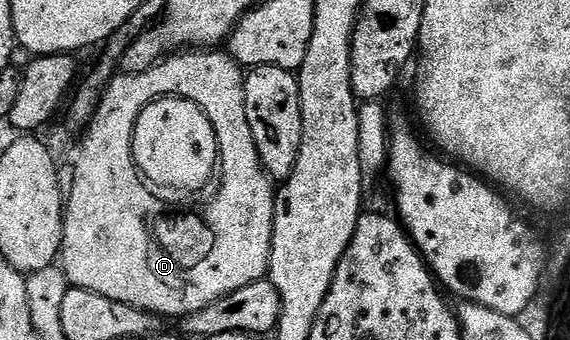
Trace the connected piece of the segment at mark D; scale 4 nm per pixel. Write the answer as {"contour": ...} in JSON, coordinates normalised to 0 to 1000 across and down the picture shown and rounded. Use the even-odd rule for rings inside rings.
{"contour":[[[326,147],[291,165],[282,185],[251,218],[200,221],[184,274],[177,279],[177,309],[170,315],[170,329],[147,391],[149,415],[144,418],[142,450],[135,459],[135,497],[130,500],[125,485],[109,479],[98,512],[105,582],[114,591],[104,785],[126,844],[181,865],[181,876],[195,876],[202,888],[237,900],[244,912],[284,935],[316,932],[314,938],[321,941],[346,926],[368,894],[389,882],[412,853],[426,850],[440,829],[467,821],[482,641],[482,541],[458,482],[458,456],[447,429],[447,406],[440,406],[440,371],[433,371],[430,229],[432,215],[425,194],[395,147]],[[254,388],[268,400],[268,424],[275,432],[275,447],[263,453],[261,494],[240,494],[240,482],[253,476],[254,459],[247,447],[233,450],[233,412],[251,409]],[[254,529],[275,529],[275,576],[254,544]]]}

